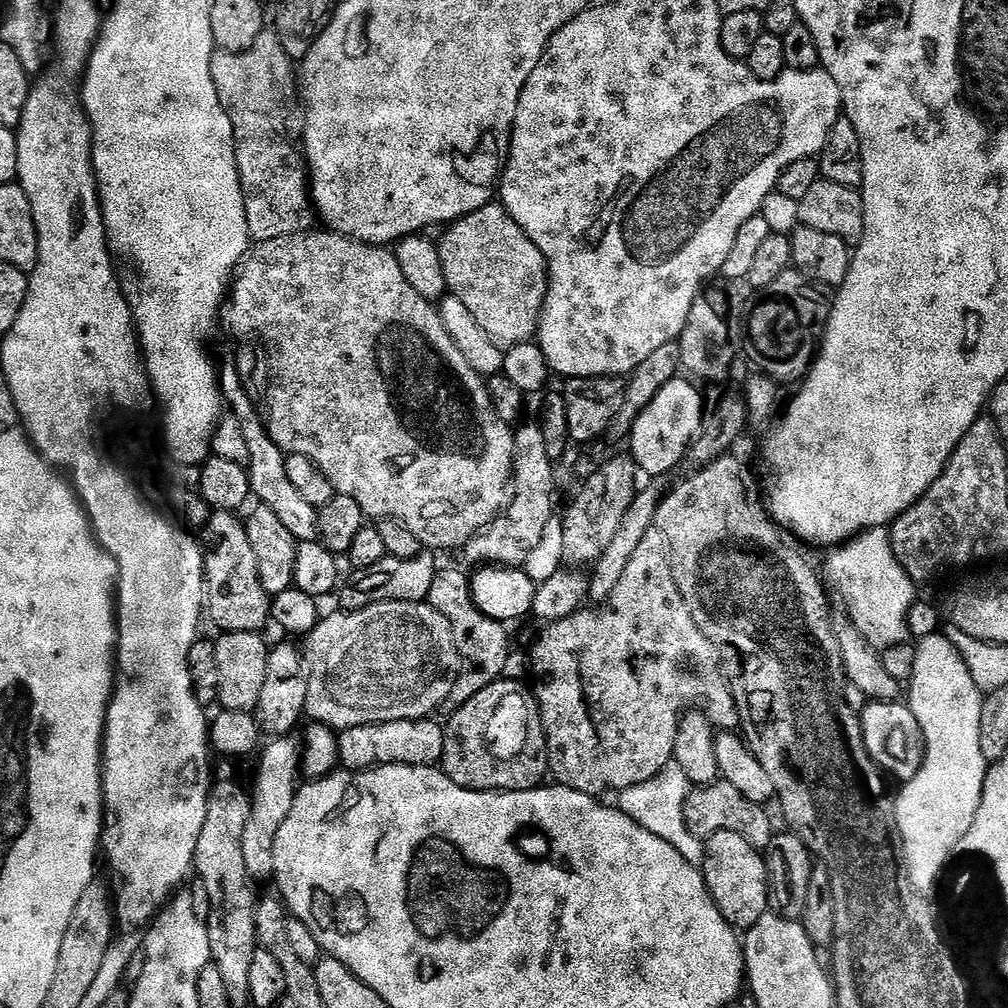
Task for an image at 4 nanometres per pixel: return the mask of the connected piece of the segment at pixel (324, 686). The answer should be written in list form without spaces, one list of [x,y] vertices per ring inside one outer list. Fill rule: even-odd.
[[[378,602],[357,612],[341,610],[332,618],[321,620],[316,629],[308,633],[302,653],[308,673],[304,707],[307,719],[333,730],[431,717],[462,676],[454,630],[427,602]]]

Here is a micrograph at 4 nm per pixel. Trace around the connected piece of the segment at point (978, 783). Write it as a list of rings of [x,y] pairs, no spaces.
[[[942,635],[922,637],[914,644],[917,658],[913,678],[906,684],[906,703],[920,724],[926,749],[918,774],[906,781],[901,787],[904,789],[899,790],[896,796],[897,830],[900,835],[898,848],[902,853],[903,871],[916,891],[923,894],[935,893],[946,866],[946,858],[950,858],[950,850],[954,850],[955,844],[966,838],[970,826],[974,826],[984,793],[984,780],[988,777],[990,767],[990,761],[982,754],[980,741],[984,696],[971,677],[970,669],[957,648],[957,641],[947,640]]]

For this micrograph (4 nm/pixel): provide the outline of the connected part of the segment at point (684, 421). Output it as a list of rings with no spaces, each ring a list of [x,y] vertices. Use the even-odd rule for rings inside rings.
[[[677,378],[667,383],[633,424],[630,433],[632,458],[637,467],[643,473],[645,471],[652,475],[652,478],[660,478],[656,476],[668,473],[679,464],[680,448],[693,447],[692,439],[695,438],[696,431],[700,428],[700,419],[704,416],[704,404],[700,401],[700,392],[695,386],[697,387],[688,378]]]

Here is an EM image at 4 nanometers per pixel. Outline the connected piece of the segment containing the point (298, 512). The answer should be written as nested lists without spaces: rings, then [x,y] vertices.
[[[229,370],[222,376],[222,392],[226,397],[226,404],[230,407],[231,415],[238,418],[238,422],[242,426],[242,434],[246,438],[246,444],[250,450],[250,475],[252,477],[252,491],[255,499],[263,507],[274,510],[274,514],[278,514],[278,518],[282,518],[282,522],[296,535],[297,538],[308,538],[313,535],[314,521],[317,519],[318,512],[310,506],[310,502],[306,502],[306,498],[302,498],[302,494],[294,488],[294,482],[290,482],[290,478],[286,472],[286,453],[283,452],[278,445],[272,440],[271,433],[268,432],[265,421],[260,421],[257,405],[253,404],[247,396],[246,390],[240,383],[239,374],[235,370]]]

